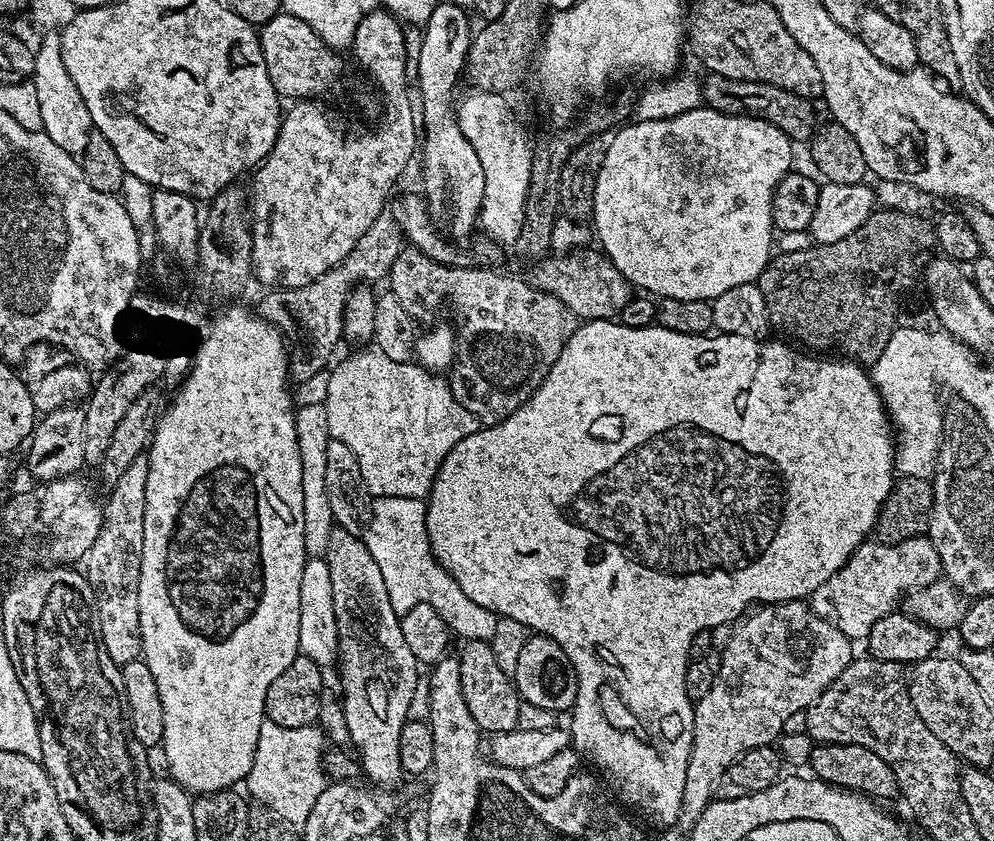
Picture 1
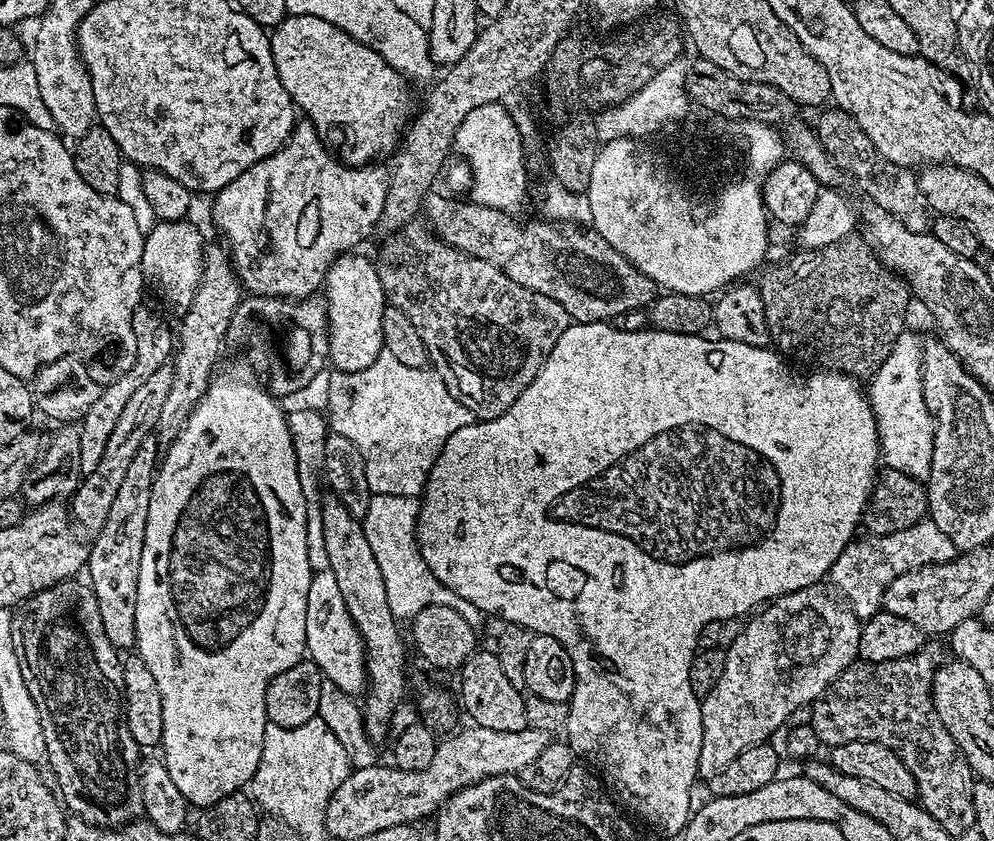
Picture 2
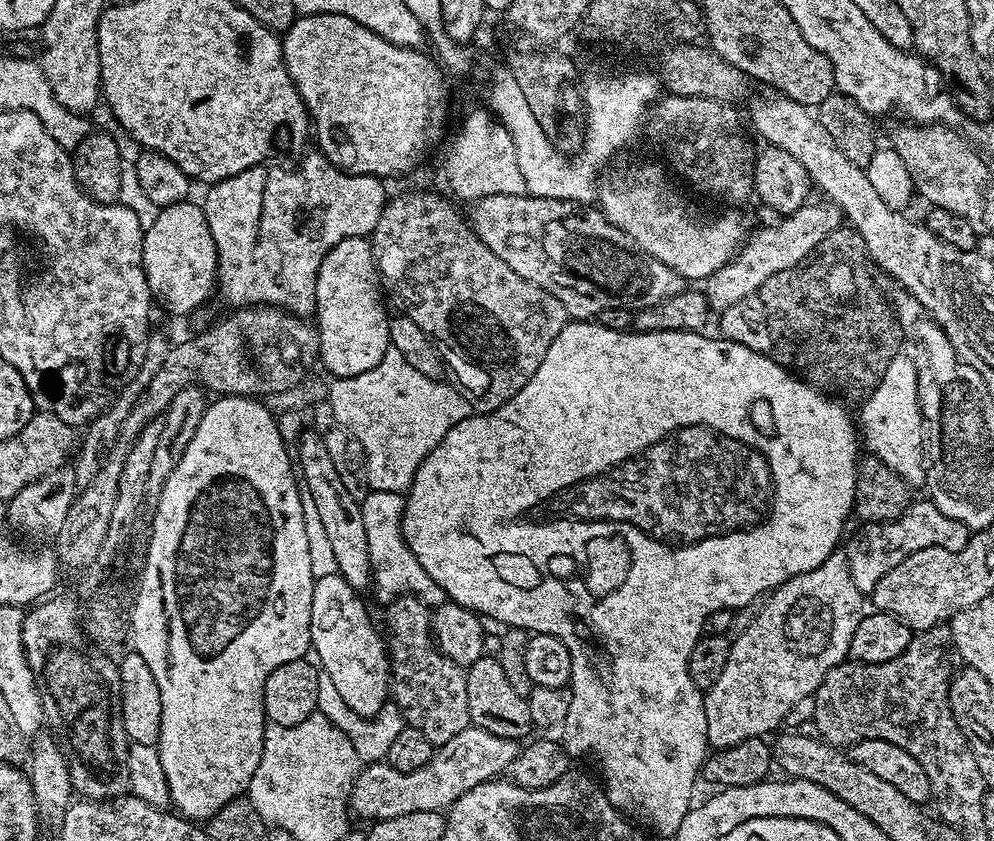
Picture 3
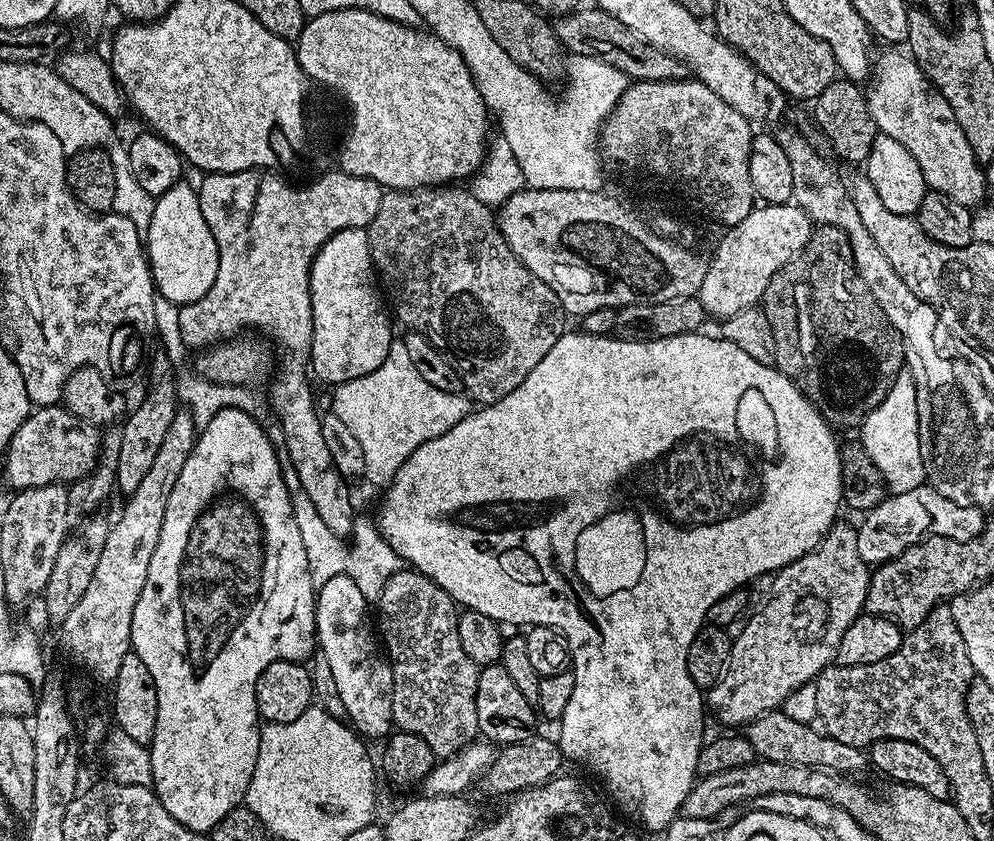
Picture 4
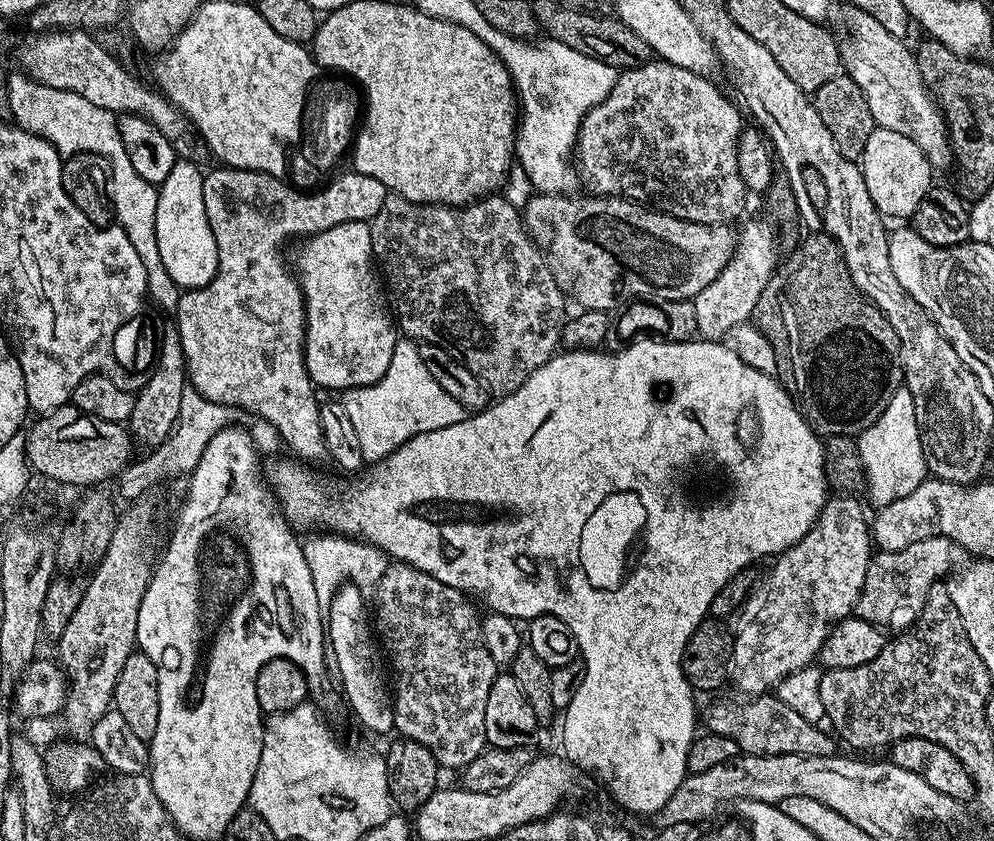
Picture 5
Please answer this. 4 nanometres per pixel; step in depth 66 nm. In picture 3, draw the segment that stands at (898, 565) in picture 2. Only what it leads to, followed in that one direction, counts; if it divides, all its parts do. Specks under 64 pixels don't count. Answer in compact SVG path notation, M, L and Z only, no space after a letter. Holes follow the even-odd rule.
M923 499L917 504L916 501L909 503L905 512L888 524L864 524L861 532L849 542L846 547L848 569L854 578L854 586L858 586L860 592L871 594L874 586L878 586L878 578L882 578L886 570L894 570L902 558L918 550L938 546L956 552L963 548L964 541L970 535L969 529L954 518L946 518L946 514L942 514L942 510L938 510L931 499Z

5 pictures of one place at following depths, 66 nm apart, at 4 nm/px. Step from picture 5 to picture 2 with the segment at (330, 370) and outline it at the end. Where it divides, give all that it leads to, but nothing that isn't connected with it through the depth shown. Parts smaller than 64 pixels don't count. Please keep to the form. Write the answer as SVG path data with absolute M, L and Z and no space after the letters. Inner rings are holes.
M356 255L339 256L330 266L322 289L328 305L328 359L331 367L338 372L366 370L366 366L370 366L370 362L384 351L382 314L386 297L380 275L373 261Z

